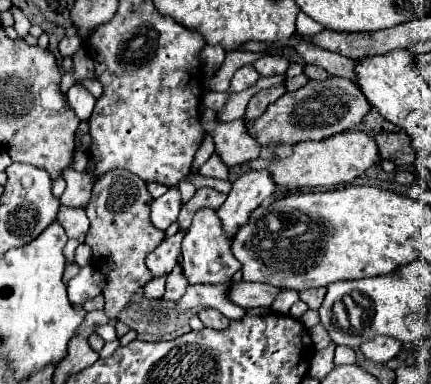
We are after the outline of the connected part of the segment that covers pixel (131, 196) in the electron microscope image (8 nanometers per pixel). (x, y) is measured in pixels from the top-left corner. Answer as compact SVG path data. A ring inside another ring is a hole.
M114 171L100 177L92 187L90 203L86 205L86 213L90 219L90 229L86 233L86 243L92 249L90 265L98 269L106 277L104 285L104 313L110 321L118 321L122 309L126 309L138 289L142 289L152 277L150 269L146 267L146 255L156 249L166 233L156 229L150 221L150 205L152 195L146 189L146 183L134 173L128 171Z

